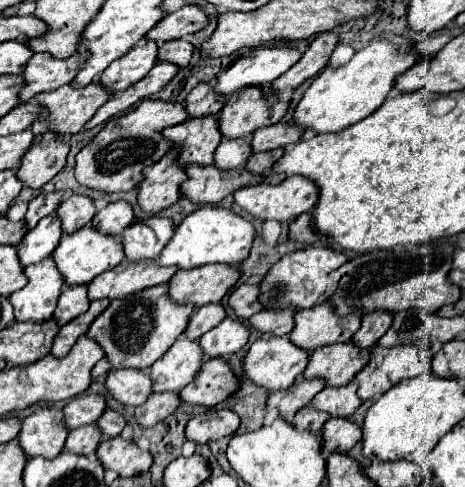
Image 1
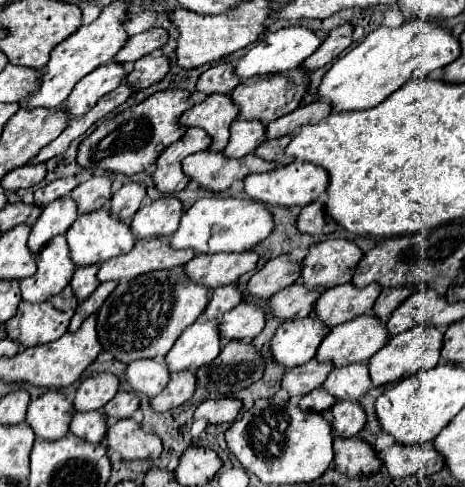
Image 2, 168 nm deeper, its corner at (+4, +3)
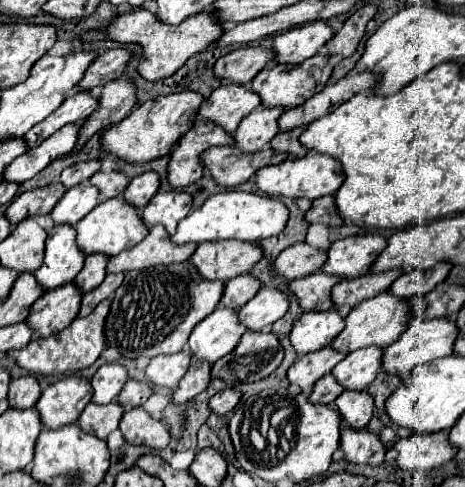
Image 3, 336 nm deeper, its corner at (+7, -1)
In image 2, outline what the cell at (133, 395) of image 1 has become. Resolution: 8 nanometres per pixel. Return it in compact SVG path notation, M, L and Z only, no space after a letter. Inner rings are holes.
M138 359L126 367L126 381L132 391L156 397L170 381L170 369L164 359Z

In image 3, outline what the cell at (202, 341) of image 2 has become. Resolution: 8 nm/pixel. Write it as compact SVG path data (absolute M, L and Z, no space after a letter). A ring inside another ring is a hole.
M217 307L211 315L195 325L187 341L187 349L193 359L215 363L237 345L245 331L247 329L239 323L233 309Z

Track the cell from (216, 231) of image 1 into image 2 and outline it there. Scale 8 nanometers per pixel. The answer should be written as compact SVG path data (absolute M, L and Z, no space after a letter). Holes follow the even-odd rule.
M208 197L198 199L180 221L178 231L170 237L174 249L192 247L196 253L240 253L250 251L256 243L264 241L274 229L272 213L264 203L238 197Z

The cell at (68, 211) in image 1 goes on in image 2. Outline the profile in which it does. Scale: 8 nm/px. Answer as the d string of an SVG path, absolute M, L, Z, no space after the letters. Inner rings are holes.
M94 175L92 179L80 183L70 195L78 203L78 213L102 209L112 199L112 181L108 175Z

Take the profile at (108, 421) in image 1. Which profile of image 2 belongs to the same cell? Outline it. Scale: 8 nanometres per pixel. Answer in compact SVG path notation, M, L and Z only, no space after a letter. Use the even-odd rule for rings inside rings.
M118 391L116 397L106 403L104 411L112 421L116 421L116 419L132 417L132 413L138 409L138 405L140 405L138 393L134 393L134 391Z

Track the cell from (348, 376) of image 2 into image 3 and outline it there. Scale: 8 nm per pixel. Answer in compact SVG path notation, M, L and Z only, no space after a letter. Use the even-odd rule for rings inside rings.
M357 349L349 353L337 367L333 367L333 377L347 391L365 391L369 383L377 377L381 363L381 349Z

